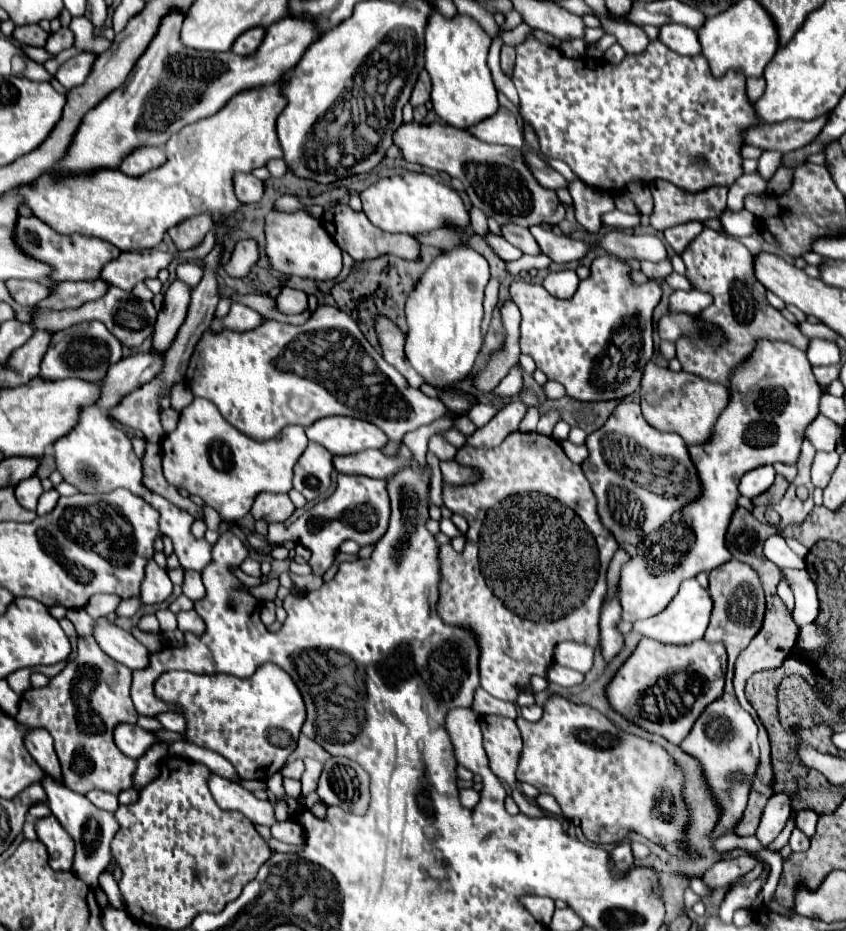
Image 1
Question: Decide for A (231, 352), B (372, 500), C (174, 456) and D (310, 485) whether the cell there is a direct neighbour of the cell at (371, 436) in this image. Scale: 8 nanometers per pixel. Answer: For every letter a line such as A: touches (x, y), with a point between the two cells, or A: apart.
A: touches (356, 418)
B: apart
C: touches (306, 434)
D: touches (322, 446)

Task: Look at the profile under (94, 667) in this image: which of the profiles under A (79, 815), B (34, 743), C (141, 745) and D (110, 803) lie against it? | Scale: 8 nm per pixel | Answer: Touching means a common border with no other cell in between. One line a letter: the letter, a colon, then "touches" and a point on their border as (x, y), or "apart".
A: touches (72, 790)
B: touches (53, 745)
C: touches (116, 744)
D: touches (101, 790)

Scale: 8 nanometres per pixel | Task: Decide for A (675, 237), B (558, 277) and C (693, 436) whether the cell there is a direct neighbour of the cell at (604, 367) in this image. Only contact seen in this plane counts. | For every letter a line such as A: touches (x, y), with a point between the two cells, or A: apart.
A: apart
B: touches (557, 296)
C: touches (642, 374)

